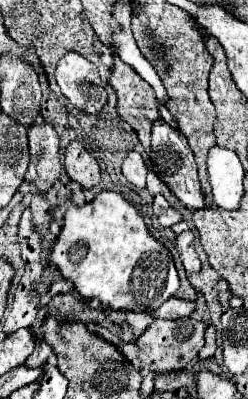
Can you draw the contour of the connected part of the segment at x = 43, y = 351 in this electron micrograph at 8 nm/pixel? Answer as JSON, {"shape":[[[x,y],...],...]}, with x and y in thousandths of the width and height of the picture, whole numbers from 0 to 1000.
{"shape":[[[165,857],[165,862],[149,862],[149,867],[141,867],[133,887],[109,897],[101,917],[117,917],[117,922],[149,922],[149,917],[181,912],[181,907],[198,902],[198,892],[206,892],[206,887],[214,887],[214,877],[198,872],[198,862],[190,862],[190,857]]]}

